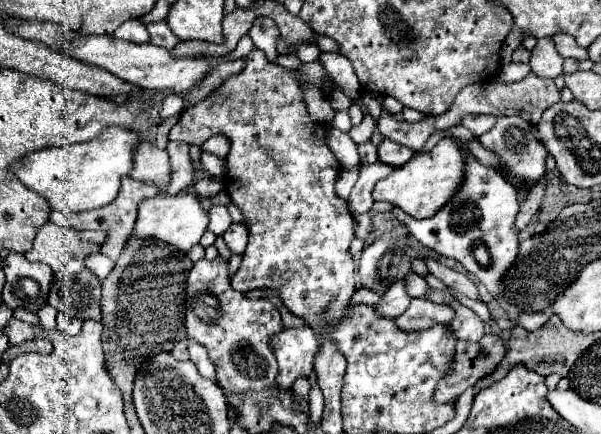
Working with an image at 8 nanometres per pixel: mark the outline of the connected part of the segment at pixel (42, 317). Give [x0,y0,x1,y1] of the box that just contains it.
[37,305,57,331]

